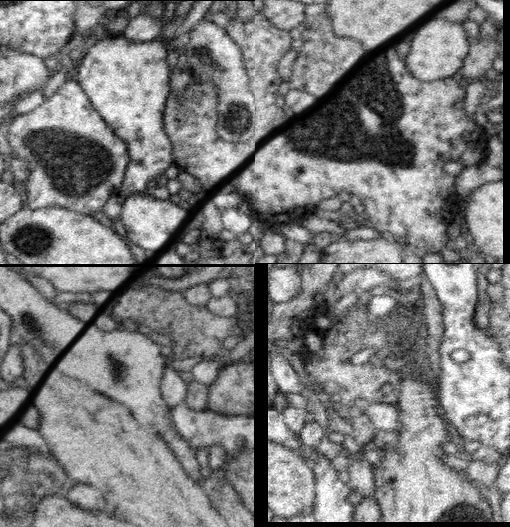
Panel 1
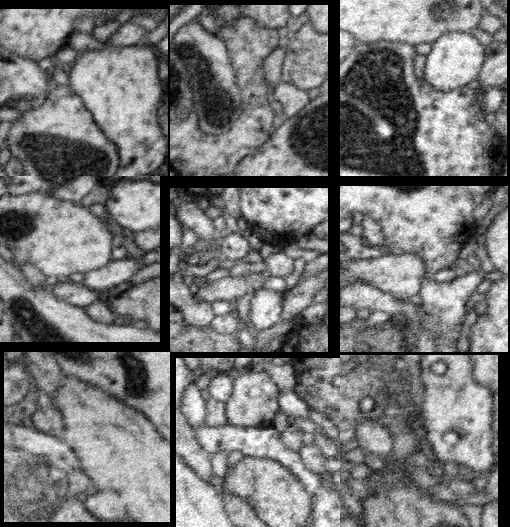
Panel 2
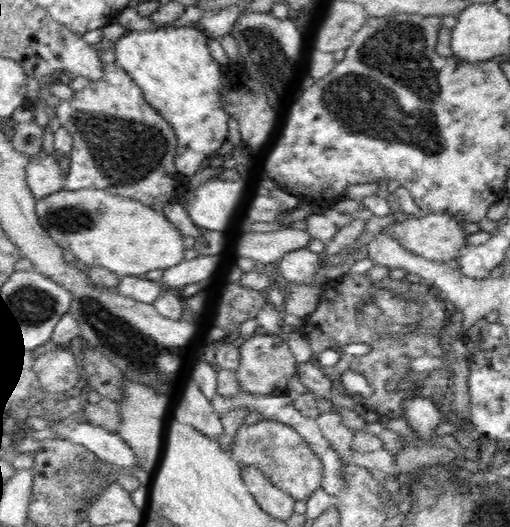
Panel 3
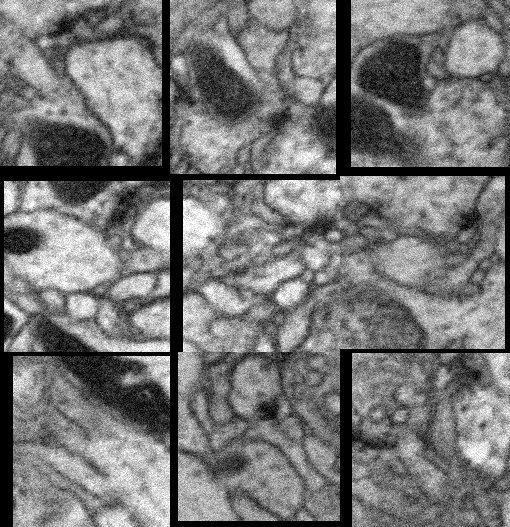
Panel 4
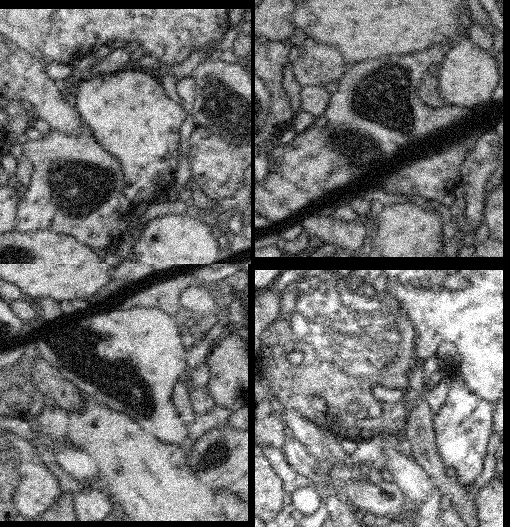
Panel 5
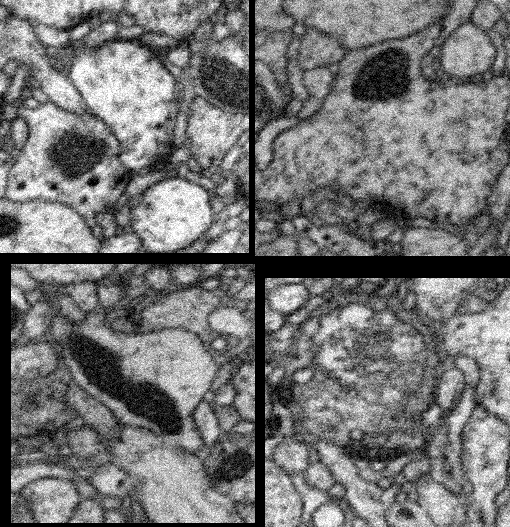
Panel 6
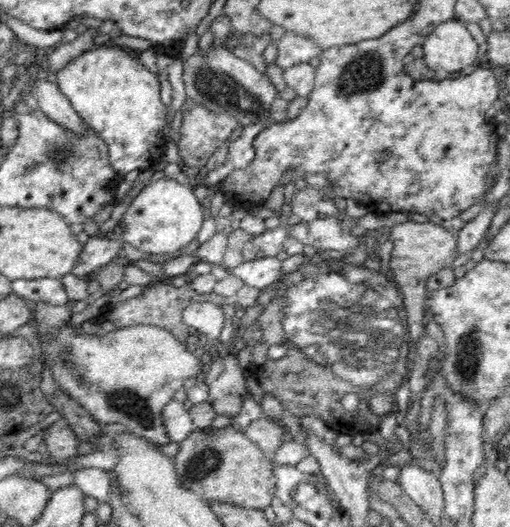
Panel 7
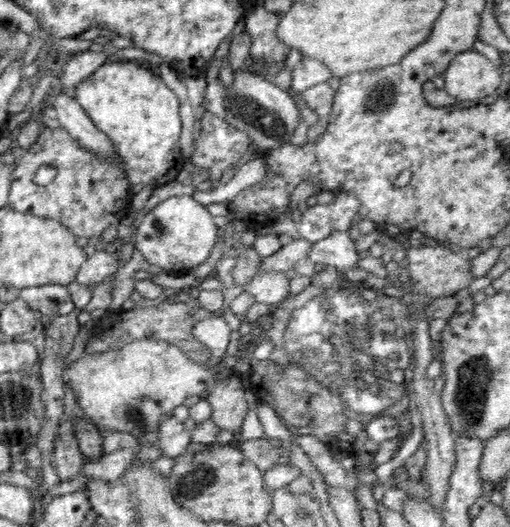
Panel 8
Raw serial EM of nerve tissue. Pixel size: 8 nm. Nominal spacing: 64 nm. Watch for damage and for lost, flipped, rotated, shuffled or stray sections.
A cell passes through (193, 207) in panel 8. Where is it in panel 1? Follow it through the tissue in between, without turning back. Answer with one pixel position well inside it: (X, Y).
(154, 224)

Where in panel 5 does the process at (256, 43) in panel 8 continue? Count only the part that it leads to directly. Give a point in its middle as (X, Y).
(271, 20)

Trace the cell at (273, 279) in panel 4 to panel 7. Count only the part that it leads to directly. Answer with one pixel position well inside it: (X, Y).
(270, 243)

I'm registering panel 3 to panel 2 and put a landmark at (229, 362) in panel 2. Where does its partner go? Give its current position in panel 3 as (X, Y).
(236, 327)

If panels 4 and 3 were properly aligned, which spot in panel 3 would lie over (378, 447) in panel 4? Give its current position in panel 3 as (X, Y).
(393, 420)

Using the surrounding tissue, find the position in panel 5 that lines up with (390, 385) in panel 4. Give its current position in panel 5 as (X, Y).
(366, 377)

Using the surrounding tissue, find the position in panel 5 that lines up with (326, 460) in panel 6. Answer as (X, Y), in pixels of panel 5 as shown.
(303, 440)

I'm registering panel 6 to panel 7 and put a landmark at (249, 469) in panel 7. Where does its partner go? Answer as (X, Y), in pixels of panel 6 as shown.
(275, 493)

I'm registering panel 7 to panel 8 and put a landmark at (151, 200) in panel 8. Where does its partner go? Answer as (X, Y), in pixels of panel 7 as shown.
(139, 188)

